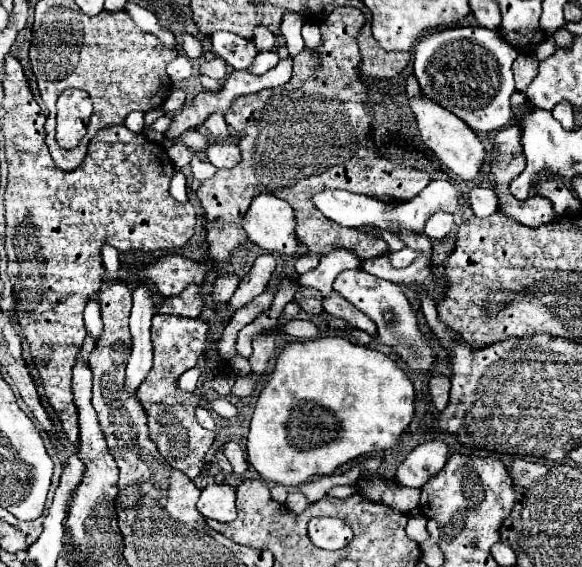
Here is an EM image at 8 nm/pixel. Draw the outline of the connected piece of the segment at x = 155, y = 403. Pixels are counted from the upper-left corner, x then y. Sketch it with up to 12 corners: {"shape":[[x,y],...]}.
{"shape":[[155,314],[155,362],[137,390],[151,440],[191,480],[215,434],[175,380],[207,350],[209,326]]}

